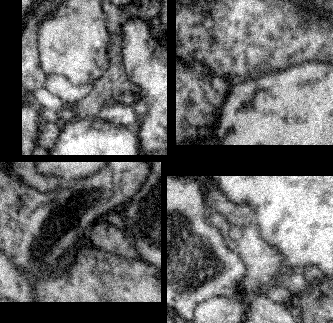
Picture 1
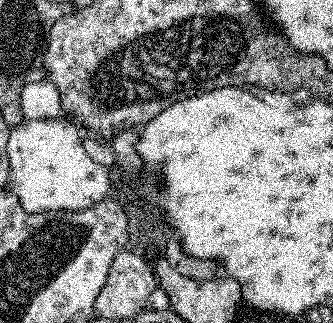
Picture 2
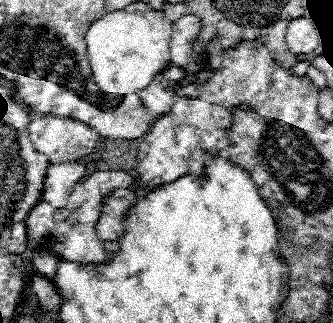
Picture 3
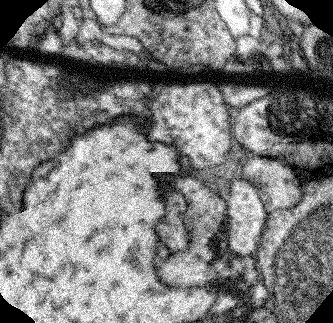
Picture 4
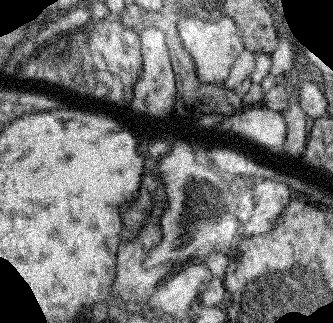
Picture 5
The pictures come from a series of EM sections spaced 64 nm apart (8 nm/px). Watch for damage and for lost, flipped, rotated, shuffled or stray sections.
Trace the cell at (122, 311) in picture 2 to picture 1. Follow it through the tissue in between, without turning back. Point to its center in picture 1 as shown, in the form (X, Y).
(102, 235)

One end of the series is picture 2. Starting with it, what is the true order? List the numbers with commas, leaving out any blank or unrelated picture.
2, 3, 4, 5, 1

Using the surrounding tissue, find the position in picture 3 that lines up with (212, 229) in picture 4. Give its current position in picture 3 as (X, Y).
(92, 205)

